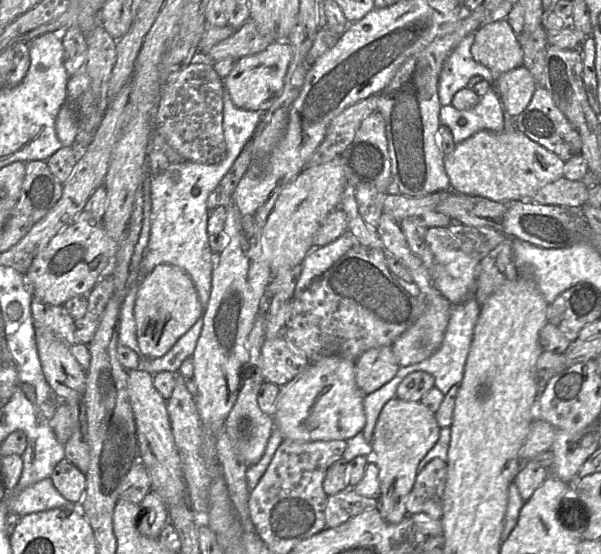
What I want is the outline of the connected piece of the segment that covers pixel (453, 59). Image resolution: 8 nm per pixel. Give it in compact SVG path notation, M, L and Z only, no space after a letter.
M474 32L466 35L443 65L438 83L441 106L451 105L455 94L466 88L474 76L482 76L491 88L495 87L497 76L473 58L471 48L474 39Z

